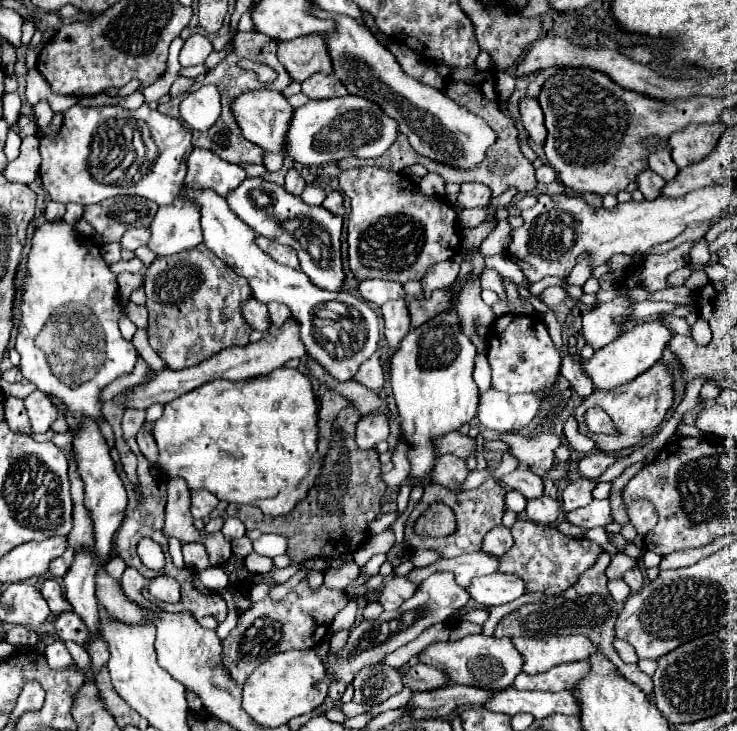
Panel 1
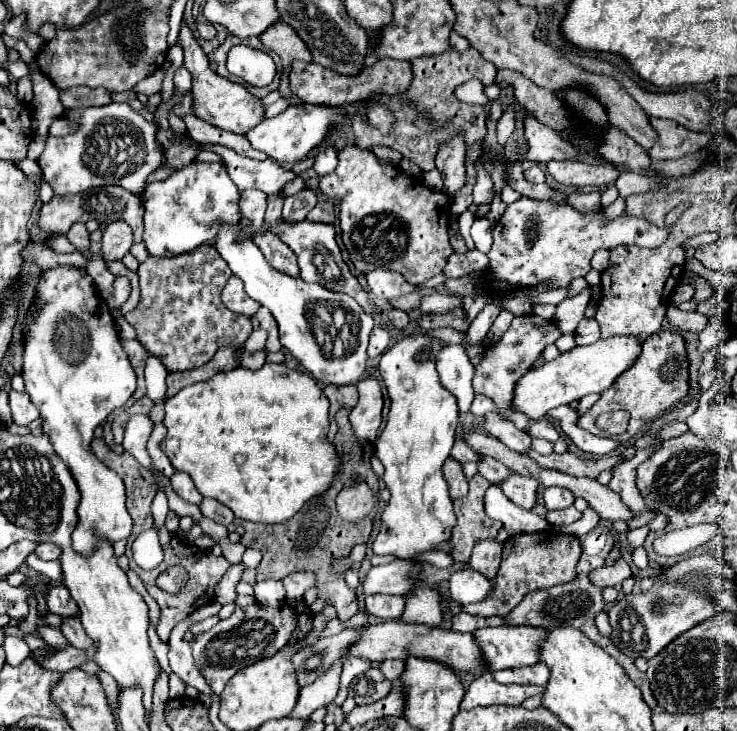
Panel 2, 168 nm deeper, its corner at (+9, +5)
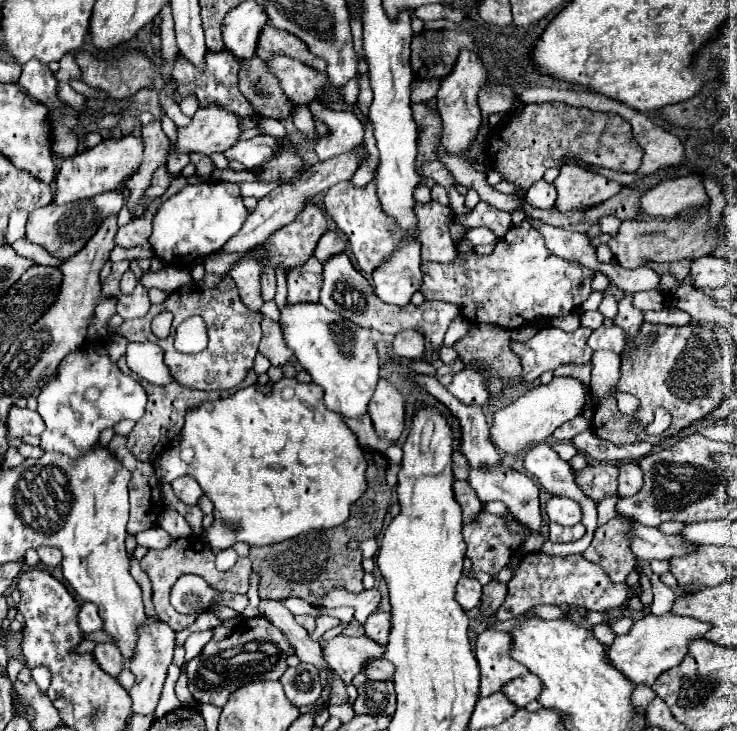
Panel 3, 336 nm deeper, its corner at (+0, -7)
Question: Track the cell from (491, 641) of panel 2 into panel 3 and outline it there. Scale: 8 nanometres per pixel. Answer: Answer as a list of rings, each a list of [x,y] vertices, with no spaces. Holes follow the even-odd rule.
[[[486,628],[484,632],[480,632],[476,640],[476,660],[480,664],[480,696],[482,698],[498,692],[506,682],[528,672],[522,664],[516,664],[516,660],[510,658],[508,654],[510,646],[512,646],[512,636],[508,632],[498,632],[492,628]]]

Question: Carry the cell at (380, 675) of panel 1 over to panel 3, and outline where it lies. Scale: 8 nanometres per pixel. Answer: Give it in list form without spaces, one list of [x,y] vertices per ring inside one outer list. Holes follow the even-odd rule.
[[[366,680],[358,686],[358,700],[354,702],[354,710],[358,714],[388,714],[396,710],[396,694],[392,680],[374,682]]]

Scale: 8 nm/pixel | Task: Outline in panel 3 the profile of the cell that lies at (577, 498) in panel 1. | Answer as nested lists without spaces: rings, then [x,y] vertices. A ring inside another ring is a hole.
[[[552,496],[546,504],[546,514],[550,518],[550,522],[562,524],[562,526],[574,526],[582,520],[582,510],[574,500],[568,498],[558,498]]]

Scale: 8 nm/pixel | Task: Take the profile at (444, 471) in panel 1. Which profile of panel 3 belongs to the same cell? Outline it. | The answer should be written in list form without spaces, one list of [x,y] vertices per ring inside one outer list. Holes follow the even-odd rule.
[[[454,482],[452,490],[454,490],[454,496],[456,496],[456,500],[458,500],[460,508],[462,508],[462,520],[464,520],[464,524],[470,524],[480,514],[482,502],[478,500],[476,492],[466,482]]]

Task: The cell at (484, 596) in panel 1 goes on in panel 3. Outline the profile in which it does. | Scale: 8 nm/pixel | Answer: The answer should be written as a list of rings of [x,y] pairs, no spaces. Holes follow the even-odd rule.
[[[462,576],[458,586],[456,586],[456,602],[464,610],[472,610],[474,606],[480,604],[480,596],[482,596],[480,582],[476,578],[472,578],[472,576]]]

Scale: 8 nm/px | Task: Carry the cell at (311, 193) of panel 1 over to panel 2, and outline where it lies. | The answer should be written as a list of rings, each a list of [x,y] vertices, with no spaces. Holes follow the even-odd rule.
[[[303,188],[295,196],[287,196],[283,206],[285,220],[291,220],[291,222],[303,220],[309,214],[309,210],[313,209],[315,202],[317,202],[317,194],[311,188]]]

